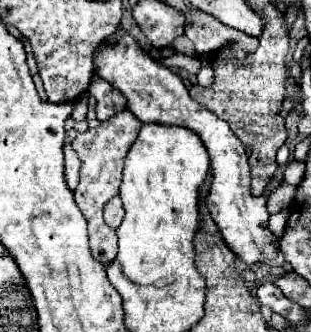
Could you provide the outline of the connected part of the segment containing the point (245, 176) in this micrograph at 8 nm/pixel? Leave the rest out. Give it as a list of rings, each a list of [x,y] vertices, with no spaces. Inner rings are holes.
[[[128,32],[122,34],[118,44],[100,48],[96,58],[96,70],[104,80],[108,80],[114,88],[118,88],[126,96],[128,110],[140,122],[184,126],[200,136],[202,144],[210,154],[210,174],[212,174],[206,206],[224,242],[246,266],[274,260],[278,256],[280,240],[268,230],[270,214],[266,210],[266,190],[262,196],[254,196],[250,192],[248,156],[244,152],[244,144],[234,136],[230,126],[222,118],[206,110],[202,104],[192,100],[182,78],[172,70],[168,70],[166,66],[152,60]]]

